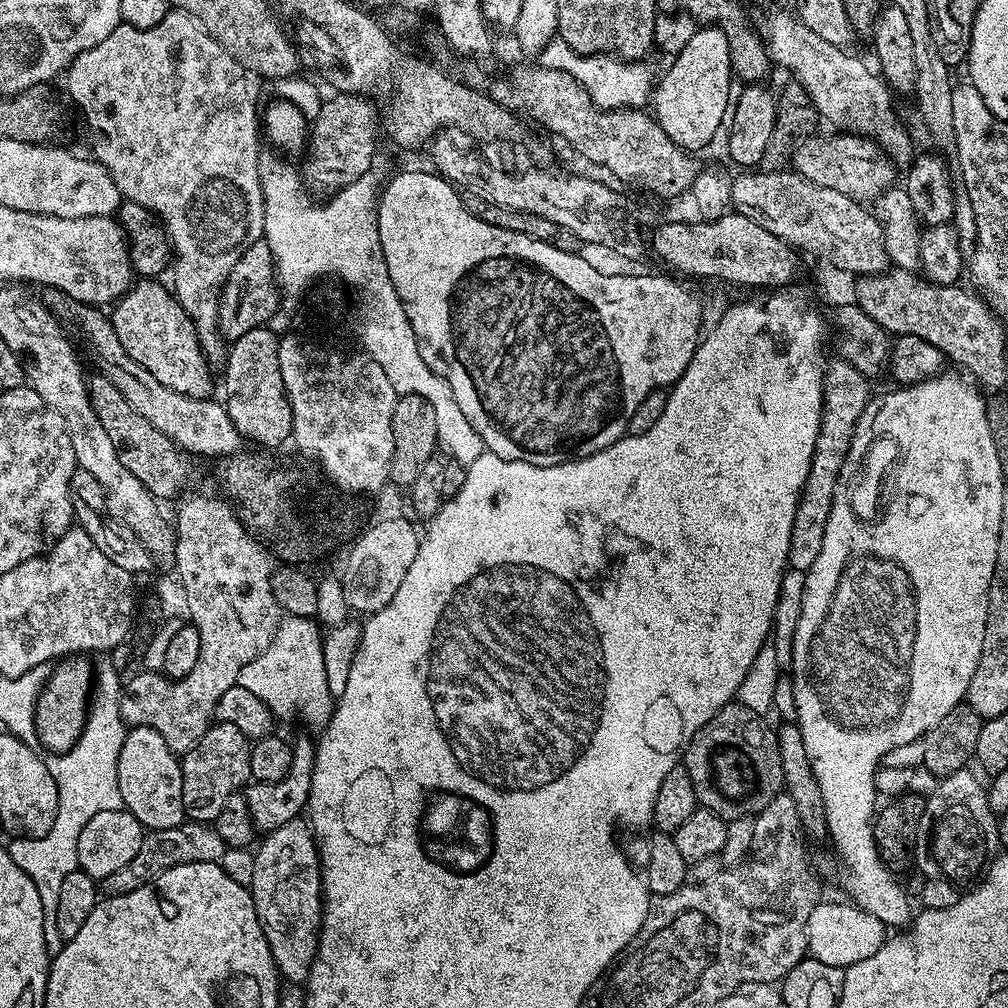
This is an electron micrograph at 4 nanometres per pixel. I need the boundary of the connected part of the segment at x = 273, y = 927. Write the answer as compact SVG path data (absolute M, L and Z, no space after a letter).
M297 818L267 833L259 844L260 849L252 860L250 883L256 913L264 928L277 972L287 983L304 986L308 983L310 966L320 945L322 923L320 854L316 837L312 835L311 823Z

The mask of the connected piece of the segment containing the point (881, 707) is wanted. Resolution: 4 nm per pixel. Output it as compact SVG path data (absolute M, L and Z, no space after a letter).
M941 374L917 384L893 387L893 392L888 392L885 396L873 395L869 399L866 410L862 410L862 418L858 418L854 426L854 434L848 440L846 458L836 472L834 506L830 506L822 550L818 553L814 566L810 566L810 570L804 573L802 614L798 614L798 626L794 630L790 669L794 706L797 707L794 723L801 730L814 778L824 795L827 839L836 847L836 856L844 871L840 880L848 891L846 896L851 903L874 914L892 930L903 929L913 919L914 907L908 901L907 894L900 892L896 885L897 873L885 864L876 845L876 771L882 768L887 752L898 750L898 746L906 746L915 740L923 740L928 731L938 725L946 714L965 703L970 678L974 678L974 670L978 670L978 658L982 654L990 578L994 578L994 558L998 558L998 526L1002 526L1002 490L1006 487L1006 477L1002 474L1002 462L998 462L998 446L994 446L990 422L986 422L989 401L984 400L985 393L975 383L965 380Z

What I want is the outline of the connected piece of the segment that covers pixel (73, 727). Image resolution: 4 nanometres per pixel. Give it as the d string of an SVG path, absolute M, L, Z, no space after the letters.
M64 658L51 669L36 703L36 734L52 754L68 752L78 742L88 718L90 697L94 691L94 668L84 658Z

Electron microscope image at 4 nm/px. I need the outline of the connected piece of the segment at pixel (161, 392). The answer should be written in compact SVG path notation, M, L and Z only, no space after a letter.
M55 290L45 291L42 300L57 320L61 322L73 320L80 327L85 342L92 347L93 354L104 363L98 368L99 375L114 382L122 398L126 398L126 402L130 402L130 406L134 406L134 410L138 410L138 414L142 414L142 418L146 418L146 422L150 422L154 430L162 430L166 438L170 438L180 449L196 458L201 458L200 456L223 458L241 451L240 431L234 426L234 422L230 422L230 414L223 403L216 398L207 400L190 398L186 394L178 394L178 390L170 390L170 386L162 386L162 382L158 382L158 378L154 378L154 374L150 374L146 366L130 358L124 340L118 338L111 319L107 315L104 317L99 307L81 304L79 300L70 298L65 292Z

